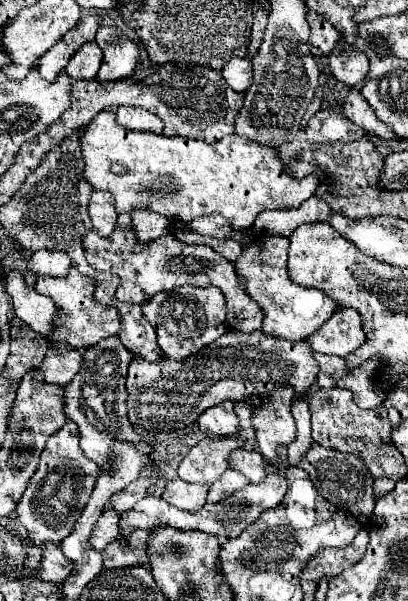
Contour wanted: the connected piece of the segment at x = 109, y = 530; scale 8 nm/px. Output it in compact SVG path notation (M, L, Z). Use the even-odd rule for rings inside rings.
M111 509L103 511L103 515L99 517L97 525L92 532L91 539L89 539L89 545L95 549L95 551L103 551L105 545L109 541L113 541L113 537L117 535L117 523L119 523L119 513L113 513Z

